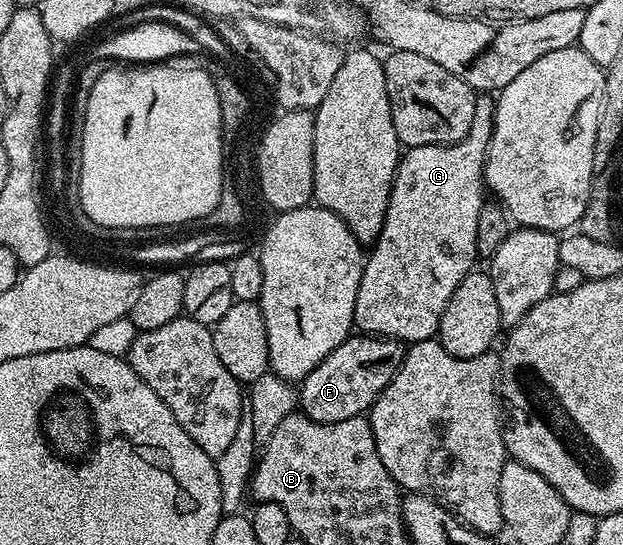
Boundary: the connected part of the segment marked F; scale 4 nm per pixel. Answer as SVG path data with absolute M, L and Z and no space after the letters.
M360 333L359 338L355 337L348 336L337 348L333 348L333 352L329 352L329 356L325 356L325 360L321 360L321 364L317 364L317 368L313 368L313 372L309 372L309 376L305 376L298 387L297 402L301 407L301 413L309 420L333 424L366 415L371 405L378 400L381 391L389 384L389 380L393 380L397 368L403 362L404 343L393 338L364 333Z

